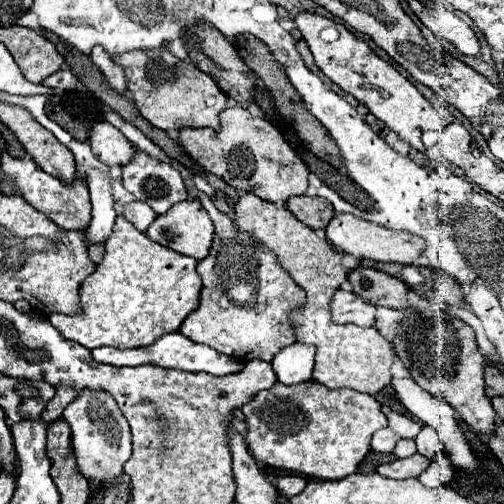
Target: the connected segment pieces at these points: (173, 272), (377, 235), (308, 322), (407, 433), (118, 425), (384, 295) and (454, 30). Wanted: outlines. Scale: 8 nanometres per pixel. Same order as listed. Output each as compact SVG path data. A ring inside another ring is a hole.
M120 215L104 249L96 271L80 285L80 313L68 317L54 313L48 317L62 337L86 349L104 345L136 349L154 343L166 333L178 331L182 321L198 307L202 289L200 275L196 273L198 261L150 241L146 233L140 233Z
M340 213L334 215L332 221L326 227L326 239L342 249L348 255L354 255L358 259L374 259L374 261L392 261L392 263L402 263L402 265L412 265L422 251L426 249L426 241L414 233L406 233L406 231L392 231L384 225L378 223L370 223L364 221L356 215L348 215L348 213Z
M244 193L234 205L234 227L252 235L266 245L290 277L306 291L306 303L290 313L290 323L296 331L296 341L316 347L314 381L328 389L356 389L362 393L378 393L390 383L392 343L378 333L378 329L358 325L338 325L330 317L330 301L338 287L346 281L342 265L344 253L334 249L326 239L318 237L306 223L298 221L288 209L278 207L254 193Z
M390 411L388 413L388 427L392 429L392 431L396 431L400 437L404 437L404 439L414 439L416 435L418 435L418 431L422 429L416 421L412 421L410 417L406 417L406 415L400 415L400 413L394 413L394 411Z
M84 391L64 409L62 417L70 425L70 439L78 471L96 485L104 485L120 477L124 463L132 455L132 443L128 421L120 413L116 401L102 391Z
M358 265L356 269L352 269L348 273L348 281L352 283L352 291L360 297L364 297L366 301L374 303L374 305L382 305L382 307L392 307L392 309L406 309L408 301L408 287L378 269L370 269L370 267L362 267Z
M440 9L440 11L428 11L422 17L422 23L428 25L438 37L448 39L454 47L458 47L460 53L464 55L480 55L480 41L472 27L464 23L460 17L456 17L452 11Z

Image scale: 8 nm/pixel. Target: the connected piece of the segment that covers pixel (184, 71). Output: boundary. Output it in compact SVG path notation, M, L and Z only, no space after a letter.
M130 51L114 57L126 71L128 91L144 119L162 131L186 127L220 127L220 113L226 109L228 97L218 89L216 81L202 73L192 61L182 61L168 51Z

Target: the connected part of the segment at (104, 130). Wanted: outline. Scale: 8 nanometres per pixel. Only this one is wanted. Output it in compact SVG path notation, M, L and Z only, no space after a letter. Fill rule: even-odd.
M102 121L96 123L90 131L90 145L92 153L106 165L106 167L122 167L132 161L134 145L110 123Z

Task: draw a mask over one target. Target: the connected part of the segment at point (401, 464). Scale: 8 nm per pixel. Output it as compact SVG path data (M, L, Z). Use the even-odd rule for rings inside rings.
M416 453L416 455L408 457L408 459L396 459L392 463L380 465L376 471L380 475L392 477L392 479L410 479L410 477L418 477L428 465L430 465L430 461Z

